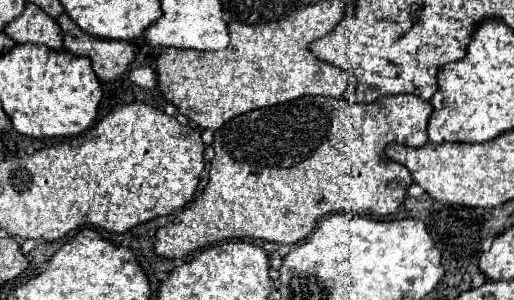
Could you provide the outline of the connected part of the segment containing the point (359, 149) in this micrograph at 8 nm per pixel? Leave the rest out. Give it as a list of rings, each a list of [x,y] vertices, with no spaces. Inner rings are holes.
[[[387,95],[367,105],[331,97],[299,97],[227,121],[223,129],[215,131],[215,157],[209,163],[211,169],[205,191],[191,205],[175,213],[165,227],[157,229],[153,251],[159,257],[177,259],[187,257],[193,249],[197,251],[211,243],[241,237],[291,245],[305,239],[317,221],[329,213],[343,211],[363,217],[395,213],[413,179],[403,165],[385,157],[385,147],[389,143],[411,147],[425,145],[429,141],[427,121],[431,109],[431,103],[417,95]]]

